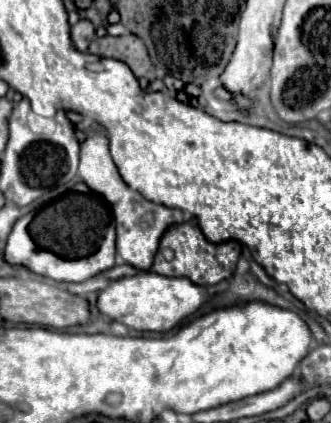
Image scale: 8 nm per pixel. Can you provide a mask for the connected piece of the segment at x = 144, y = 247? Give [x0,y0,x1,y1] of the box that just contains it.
[79,134,183,272]

